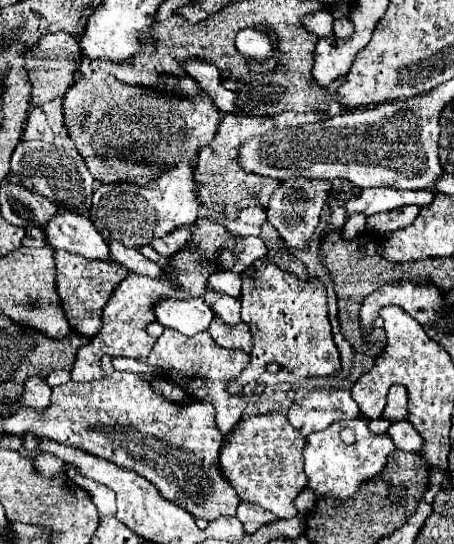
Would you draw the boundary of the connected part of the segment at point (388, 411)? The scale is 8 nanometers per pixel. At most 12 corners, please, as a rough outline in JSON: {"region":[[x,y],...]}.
{"region":[[390,386],[384,418],[396,422],[408,416],[408,390]]}

